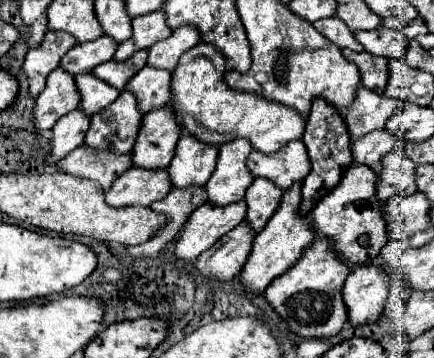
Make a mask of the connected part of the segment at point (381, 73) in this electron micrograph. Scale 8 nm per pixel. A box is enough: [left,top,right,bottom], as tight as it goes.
[342,50,388,92]

